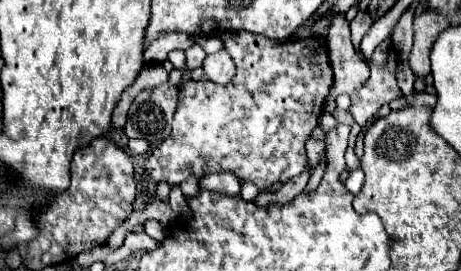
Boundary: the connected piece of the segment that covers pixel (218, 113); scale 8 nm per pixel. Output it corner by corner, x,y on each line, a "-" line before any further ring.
225,32
221,36
221,40
225,42
227,46
227,52
233,56
235,60
235,66
237,66
237,76
227,84
227,86
219,86
219,84
213,84
209,80
187,80
179,86
179,104
177,104
177,112
175,112
175,120
173,120
173,130
169,134
169,138
165,138
161,142
161,146
157,146
155,150
151,150
151,154
145,158
143,162
143,172
155,182
167,182
171,188
173,186
181,186
183,180
187,180
189,176
197,176
197,178
203,178
207,174
219,174
219,172
233,172
239,182
253,182
259,192
271,192
271,186
273,184
285,184
289,182
293,176
299,176
305,166
307,166
307,156
305,156
305,142
311,138
313,130
319,126
319,118
321,118
321,112
323,112
323,106
333,90
333,84
335,84
335,78
333,78
333,70
329,66
329,48
325,44
325,38
319,38
319,36
311,36
311,38
289,38
285,42
279,42
279,40
269,40
267,36
255,36
251,32

